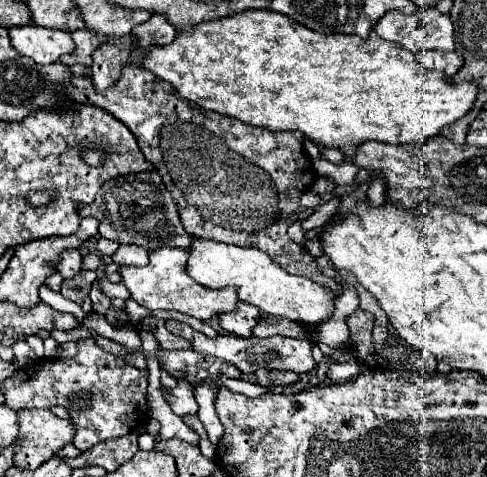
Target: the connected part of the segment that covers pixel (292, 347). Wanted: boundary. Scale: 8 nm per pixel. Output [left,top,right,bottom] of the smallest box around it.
[166,320,316,374]

